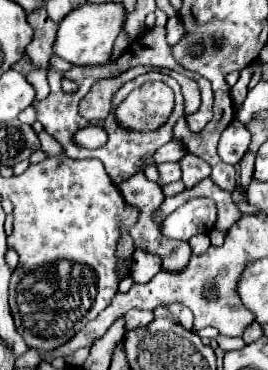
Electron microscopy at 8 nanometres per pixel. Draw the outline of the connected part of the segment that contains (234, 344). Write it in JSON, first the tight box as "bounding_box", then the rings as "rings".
{"bounding_box":[217,336,245,352],"rings":[[[217,336],[217,344],[219,348],[223,348],[225,352],[229,350],[239,350],[245,346],[245,342],[241,338],[229,338],[229,336]]]}

